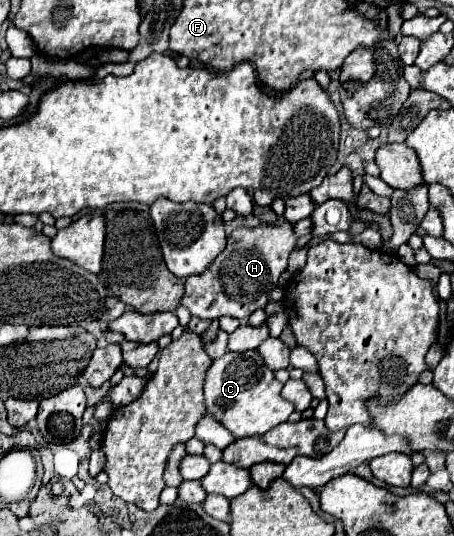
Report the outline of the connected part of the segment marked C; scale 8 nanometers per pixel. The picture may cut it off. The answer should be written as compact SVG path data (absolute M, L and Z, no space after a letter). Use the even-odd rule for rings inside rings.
M228 351L220 359L212 361L210 369L206 371L204 381L204 403L206 411L222 423L236 439L264 435L272 431L276 425L288 421L294 405L280 397L282 383L274 377L274 373L266 367L262 355L254 351L234 353Z

